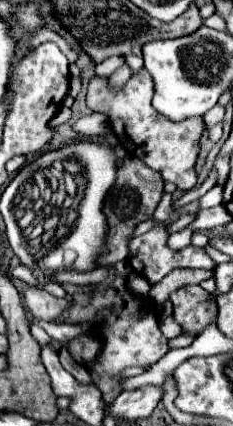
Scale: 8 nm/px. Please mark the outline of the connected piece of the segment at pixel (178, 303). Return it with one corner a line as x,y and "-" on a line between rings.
187,285
171,295
175,307
173,317
185,333
199,335
203,329
217,321
217,305
201,285

